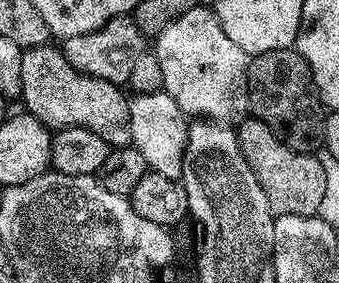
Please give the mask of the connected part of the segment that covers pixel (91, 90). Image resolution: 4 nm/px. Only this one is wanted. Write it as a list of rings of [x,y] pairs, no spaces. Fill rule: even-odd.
[[[52,44],[40,45],[35,49],[22,52],[23,87],[19,98],[24,112],[30,113],[39,123],[43,123],[50,131],[83,127],[87,131],[95,131],[99,139],[103,139],[111,147],[125,147],[131,142],[131,123],[129,122],[130,98],[125,97],[126,90],[120,85],[112,85],[103,79],[95,79],[86,73],[75,71],[61,53],[60,48]]]

